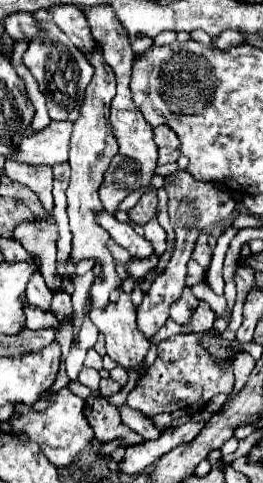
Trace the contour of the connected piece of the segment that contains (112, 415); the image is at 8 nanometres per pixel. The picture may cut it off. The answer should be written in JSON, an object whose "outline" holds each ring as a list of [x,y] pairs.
{"outline":[[[90,397],[86,401],[86,417],[100,443],[110,443],[110,441],[118,439],[118,441],[122,441],[124,447],[128,447],[130,443],[144,441],[140,435],[136,435],[136,433],[128,431],[128,427],[124,427],[124,423],[120,419],[120,411],[116,407],[110,407],[110,403],[102,397]]]}

